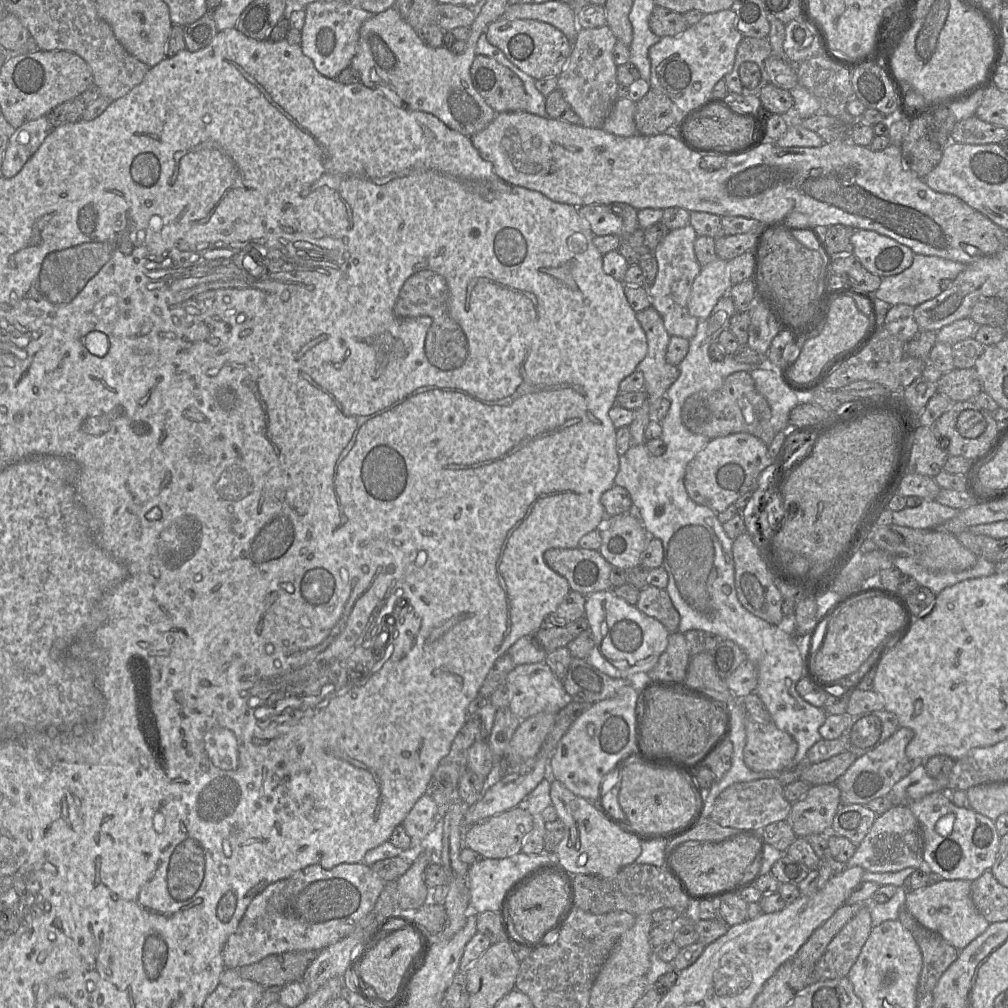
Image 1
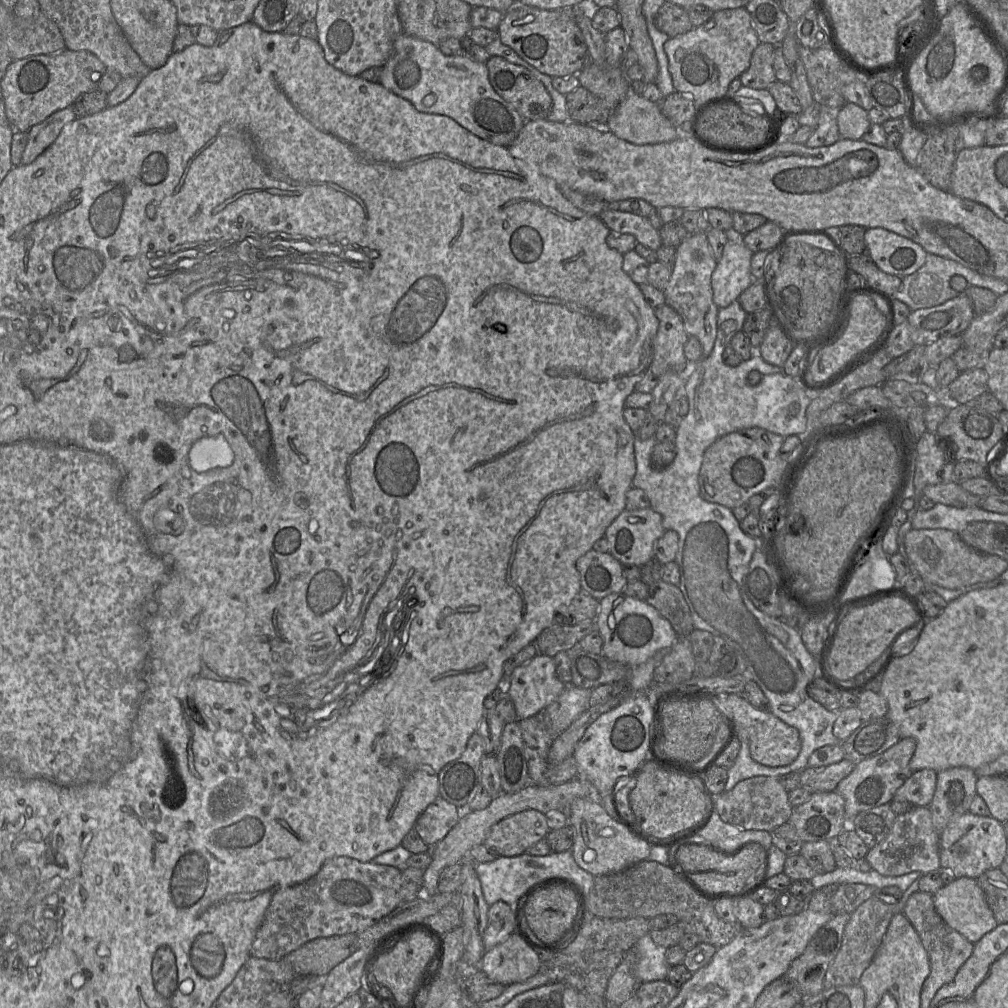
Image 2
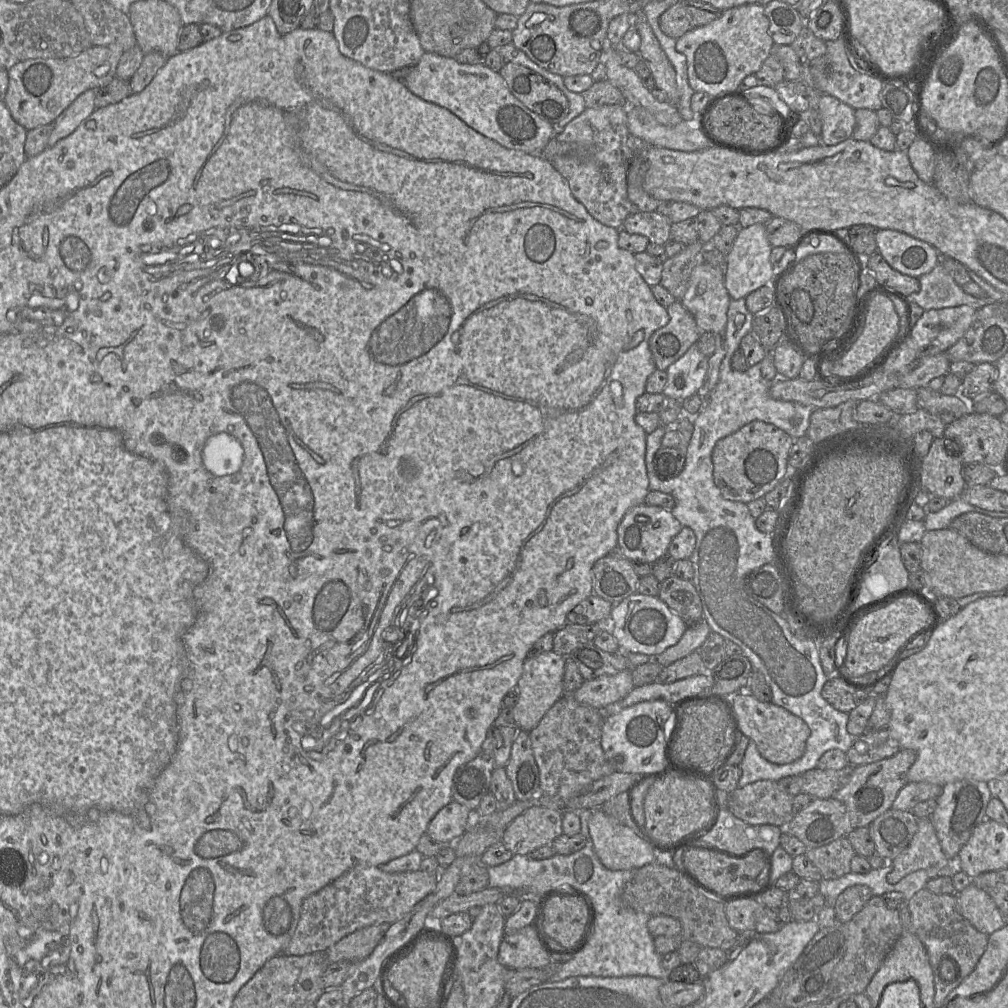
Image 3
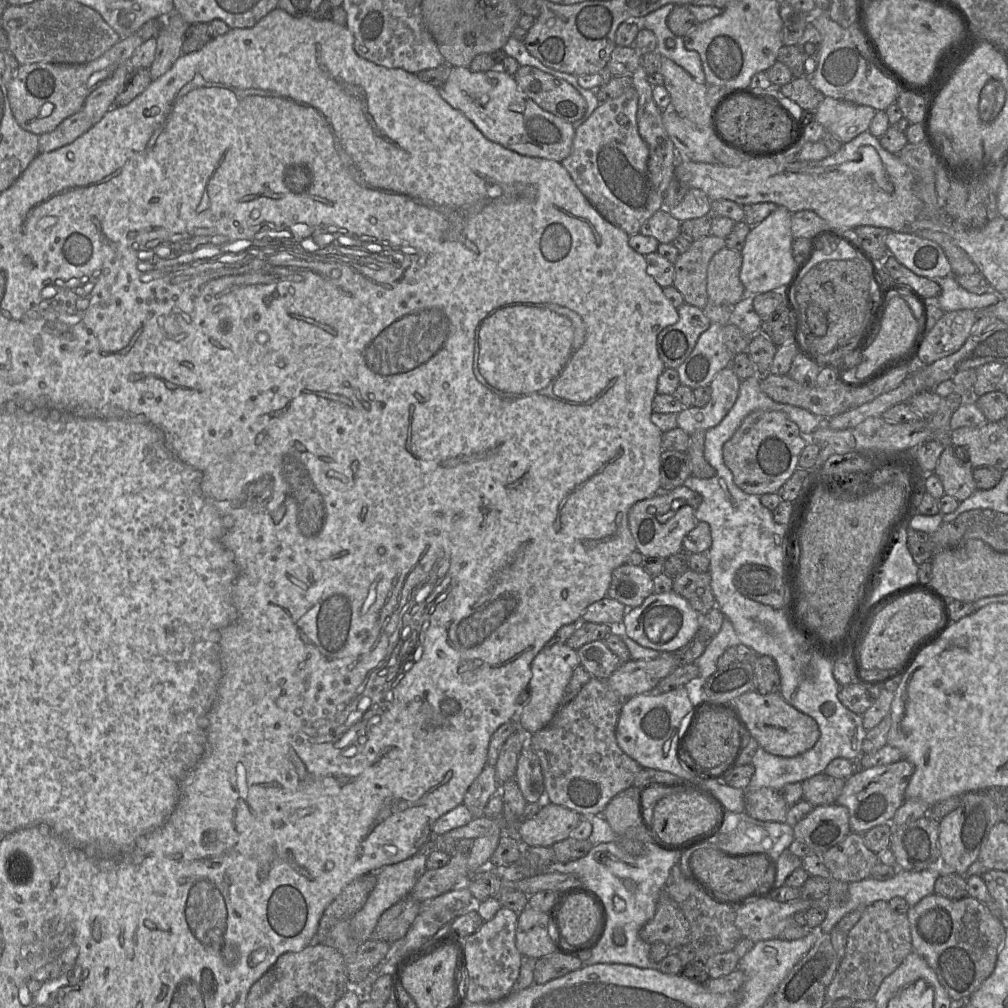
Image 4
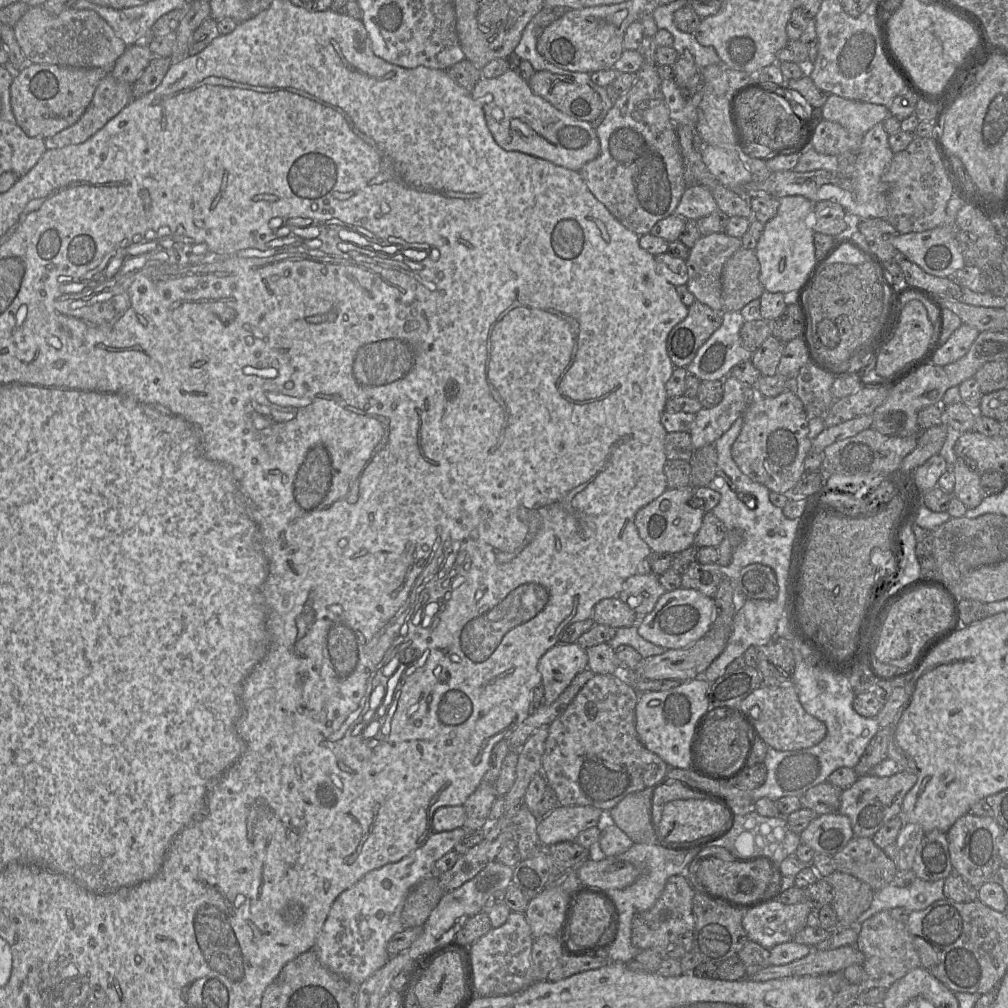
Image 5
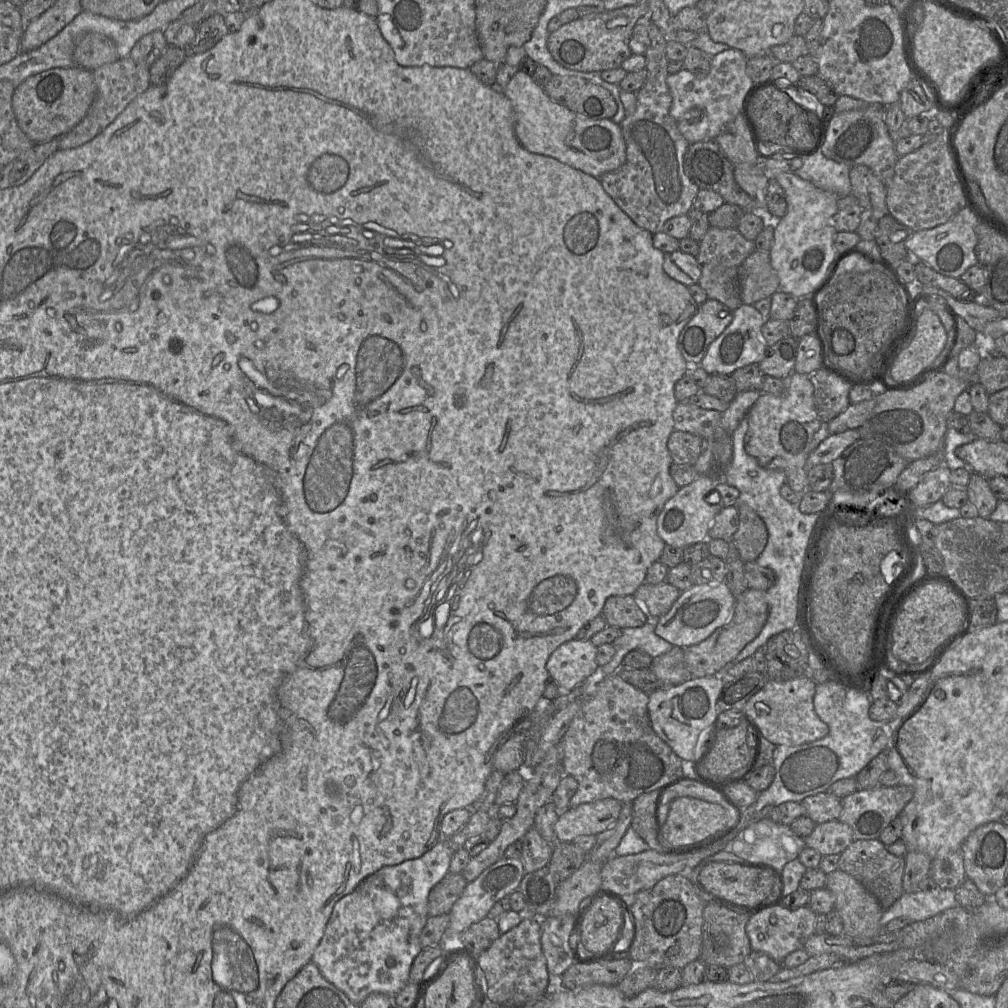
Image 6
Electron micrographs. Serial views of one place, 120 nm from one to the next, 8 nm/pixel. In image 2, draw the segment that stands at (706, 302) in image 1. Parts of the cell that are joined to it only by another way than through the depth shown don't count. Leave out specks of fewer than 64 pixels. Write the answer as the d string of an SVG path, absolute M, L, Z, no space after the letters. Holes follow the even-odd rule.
M729 233L721 258L711 277L713 301L724 308L737 300L753 282L751 258L753 252L745 245L743 235Z

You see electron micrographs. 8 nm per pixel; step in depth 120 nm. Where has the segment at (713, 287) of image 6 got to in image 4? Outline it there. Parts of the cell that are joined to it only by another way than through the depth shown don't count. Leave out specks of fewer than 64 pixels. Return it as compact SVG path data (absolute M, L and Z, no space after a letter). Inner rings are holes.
M708 235L692 242L689 249L680 254L674 264L673 285L683 296L686 304L704 309L709 304L707 295L707 269L710 260L719 250L725 248L725 239Z

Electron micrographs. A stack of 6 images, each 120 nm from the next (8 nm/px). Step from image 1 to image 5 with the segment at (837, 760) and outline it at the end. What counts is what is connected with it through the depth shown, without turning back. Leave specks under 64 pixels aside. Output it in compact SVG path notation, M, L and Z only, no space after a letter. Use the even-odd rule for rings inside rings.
M825 781L802 794L799 799L802 807L812 810L816 815L838 812L842 789Z

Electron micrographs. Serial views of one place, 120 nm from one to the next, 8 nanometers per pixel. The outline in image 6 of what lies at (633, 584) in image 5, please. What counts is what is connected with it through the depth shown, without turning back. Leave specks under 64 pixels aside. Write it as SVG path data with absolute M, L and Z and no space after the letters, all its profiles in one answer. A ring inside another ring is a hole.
M667 582L656 585L643 583L633 597L638 604L642 604L648 615L661 617L670 610L681 593L678 588Z

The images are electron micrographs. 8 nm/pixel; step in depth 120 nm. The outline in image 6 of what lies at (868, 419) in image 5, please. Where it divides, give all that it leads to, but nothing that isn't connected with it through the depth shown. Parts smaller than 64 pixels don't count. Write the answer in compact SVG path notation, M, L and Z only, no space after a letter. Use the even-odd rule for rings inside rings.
M849 429L839 434L829 435L808 455L805 471L820 464L831 464L843 451L860 439L858 429Z

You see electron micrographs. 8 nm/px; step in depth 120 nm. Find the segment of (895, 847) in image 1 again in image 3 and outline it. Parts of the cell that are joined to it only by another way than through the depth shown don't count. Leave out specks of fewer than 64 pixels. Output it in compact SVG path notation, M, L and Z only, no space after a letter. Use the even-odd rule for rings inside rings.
M929 818L918 819L918 830L908 847L888 863L892 865L892 870L887 874L890 884L921 869L928 870L929 878L952 869L952 861L943 852Z

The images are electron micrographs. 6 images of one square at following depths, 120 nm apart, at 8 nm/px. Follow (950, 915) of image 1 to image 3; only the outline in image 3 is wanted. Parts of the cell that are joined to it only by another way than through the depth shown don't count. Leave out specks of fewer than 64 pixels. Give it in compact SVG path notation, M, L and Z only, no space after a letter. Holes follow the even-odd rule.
M973 882L954 894L958 911L979 932L989 936L1006 925L993 899Z

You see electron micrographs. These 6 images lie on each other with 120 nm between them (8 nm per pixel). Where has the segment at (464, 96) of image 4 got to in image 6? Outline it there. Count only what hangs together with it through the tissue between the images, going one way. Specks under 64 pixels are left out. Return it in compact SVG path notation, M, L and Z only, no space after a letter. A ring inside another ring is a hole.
M519 70L501 89L512 103L514 130L520 144L529 152L555 158L595 178L620 168L626 160L626 145L620 124L611 119L583 118L557 104L525 71Z

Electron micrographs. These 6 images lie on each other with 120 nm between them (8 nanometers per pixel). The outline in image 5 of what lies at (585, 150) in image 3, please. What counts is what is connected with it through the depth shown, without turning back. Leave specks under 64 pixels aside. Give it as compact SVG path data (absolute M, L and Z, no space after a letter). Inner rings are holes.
M655 57L654 64L643 62L636 72L637 80L632 87L614 101L603 120L596 124L600 144L598 156L578 171L596 199L622 225L639 236L650 233L658 221L673 214L687 188L677 127L670 119L669 109L661 91L662 79L657 68Z

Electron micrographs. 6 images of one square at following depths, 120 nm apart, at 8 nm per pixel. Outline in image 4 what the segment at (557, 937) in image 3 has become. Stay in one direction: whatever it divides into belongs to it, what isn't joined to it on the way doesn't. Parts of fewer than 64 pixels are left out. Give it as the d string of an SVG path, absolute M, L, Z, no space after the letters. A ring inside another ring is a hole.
M575 894L564 901L557 920L563 939L572 947L594 938L602 926L604 913L595 897Z

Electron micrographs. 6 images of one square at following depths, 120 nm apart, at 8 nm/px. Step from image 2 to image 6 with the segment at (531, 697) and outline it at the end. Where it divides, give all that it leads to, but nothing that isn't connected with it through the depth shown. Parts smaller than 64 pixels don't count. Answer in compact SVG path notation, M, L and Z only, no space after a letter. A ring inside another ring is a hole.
M573 639L552 652L546 663L550 679L557 682L563 692L598 677L597 646L591 640Z

